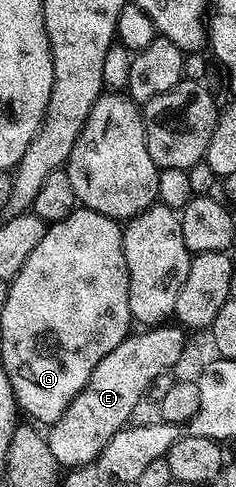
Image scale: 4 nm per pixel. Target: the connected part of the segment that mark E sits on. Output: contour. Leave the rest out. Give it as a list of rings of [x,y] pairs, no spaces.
[[[160,324],[138,332],[128,334],[97,368],[93,368],[93,376],[89,376],[85,388],[81,388],[62,417],[46,431],[47,443],[53,448],[53,456],[57,456],[60,467],[74,468],[92,462],[116,432],[132,421],[131,413],[153,380],[162,373],[174,371],[182,360],[187,334],[178,325]]]

